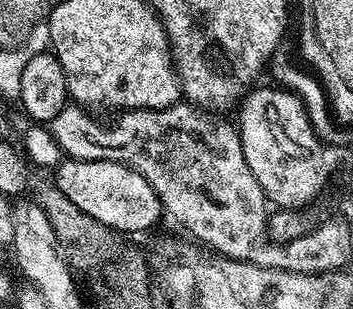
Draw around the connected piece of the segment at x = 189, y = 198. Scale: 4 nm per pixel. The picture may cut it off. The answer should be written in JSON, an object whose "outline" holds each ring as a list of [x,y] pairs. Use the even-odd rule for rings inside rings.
{"outline":[[[180,101],[171,107],[165,107],[161,110],[124,110],[122,115],[117,121],[107,125],[97,123],[86,111],[84,106],[76,103],[69,103],[63,107],[61,113],[57,117],[51,119],[49,128],[54,139],[58,142],[60,148],[62,148],[64,154],[70,159],[77,160],[111,160],[117,164],[123,164],[127,168],[133,169],[134,172],[141,174],[141,177],[145,177],[149,181],[157,193],[158,199],[163,205],[164,212],[172,219],[179,223],[183,228],[187,229],[199,242],[206,248],[213,250],[219,250],[219,243],[212,243],[211,239],[215,239],[215,235],[231,235],[231,227],[235,227],[235,219],[247,219],[247,223],[239,223],[239,227],[259,227],[259,219],[269,218],[269,200],[261,189],[260,182],[257,181],[249,169],[248,162],[245,161],[244,149],[241,145],[240,135],[238,128],[231,122],[223,121],[221,119],[215,119],[209,115],[208,112],[197,108],[194,104]]]}

